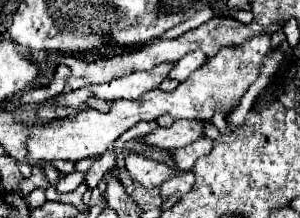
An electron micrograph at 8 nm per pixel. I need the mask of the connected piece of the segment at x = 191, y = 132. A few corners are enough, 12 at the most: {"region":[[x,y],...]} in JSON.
{"region":[[176,120],[156,128],[144,142],[182,148],[204,136],[204,124]]}

